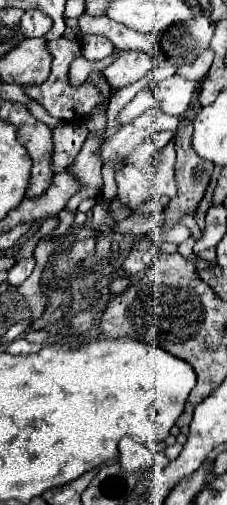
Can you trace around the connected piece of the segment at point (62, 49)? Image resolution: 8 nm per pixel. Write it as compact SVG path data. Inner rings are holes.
M59 37L55 41L49 41L47 43L47 49L49 53L53 55L53 63L51 63L51 75L45 83L41 85L25 85L25 95L33 101L37 101L51 117L59 119L59 121L81 121L83 117L89 117L89 115L97 115L97 113L103 113L105 111L105 97L101 95L101 91L91 85L89 81L85 81L83 85L79 87L73 87L69 83L69 65L73 63L75 57L79 57L83 51L81 51L81 45L77 39L67 39L67 37Z

